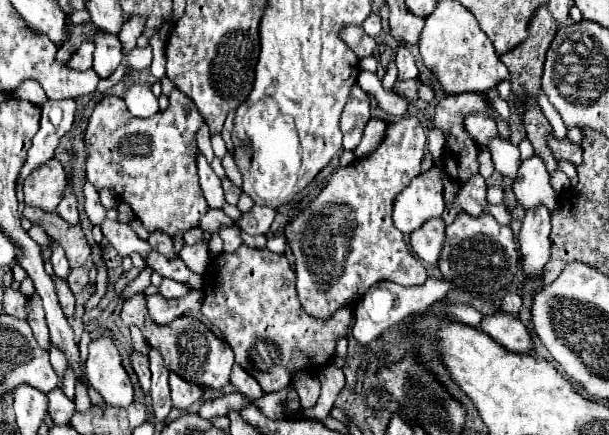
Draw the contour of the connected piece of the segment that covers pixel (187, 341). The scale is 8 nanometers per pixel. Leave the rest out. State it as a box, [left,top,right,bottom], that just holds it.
[122,294,234,390]

